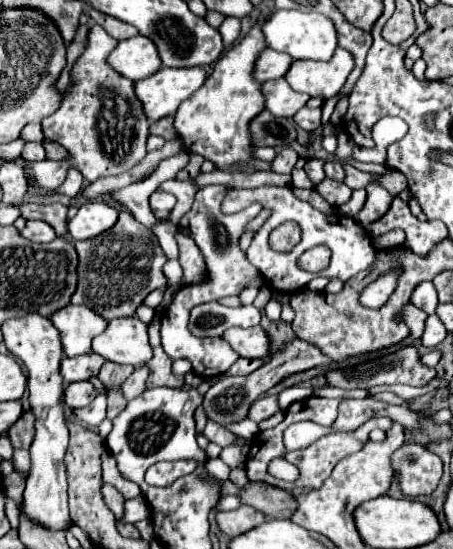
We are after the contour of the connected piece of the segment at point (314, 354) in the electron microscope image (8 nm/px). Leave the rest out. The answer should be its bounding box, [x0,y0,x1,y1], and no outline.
[204,337,338,425]

